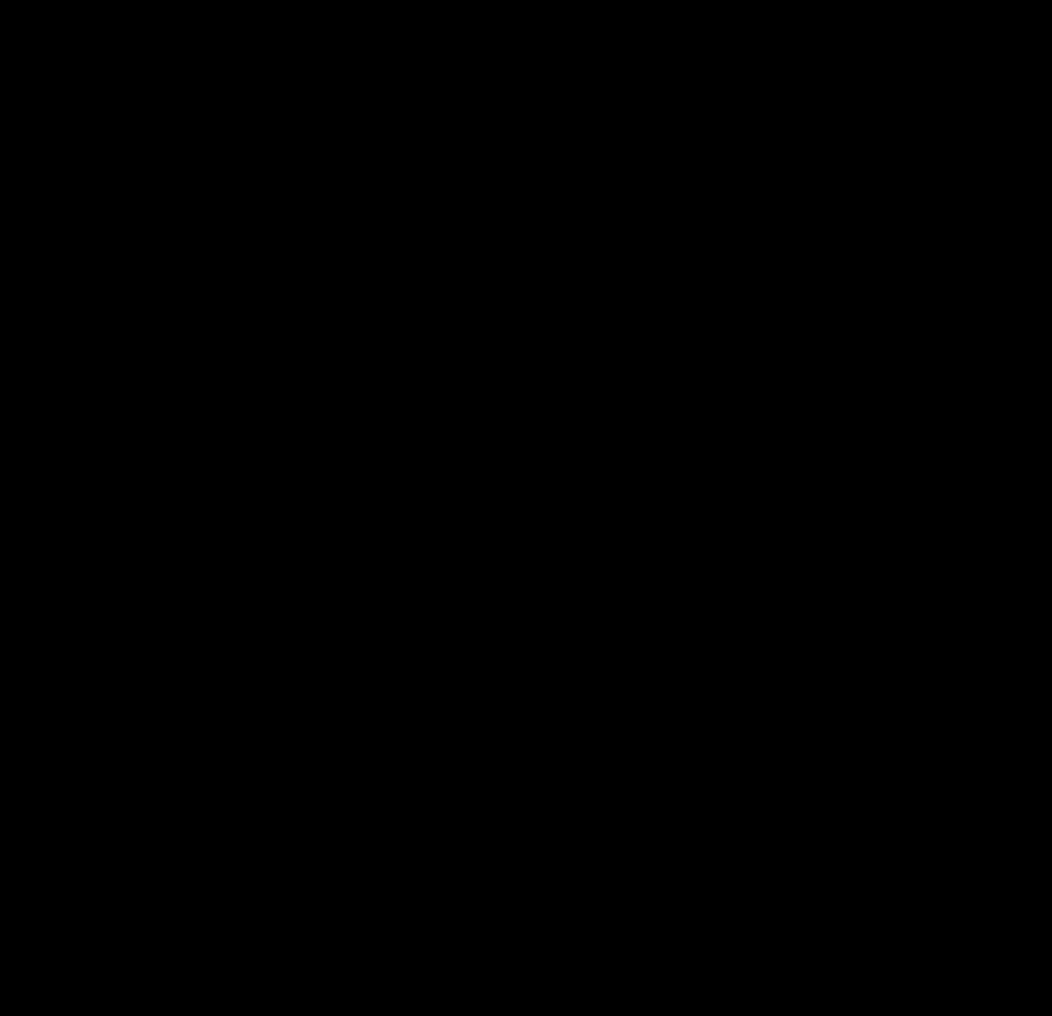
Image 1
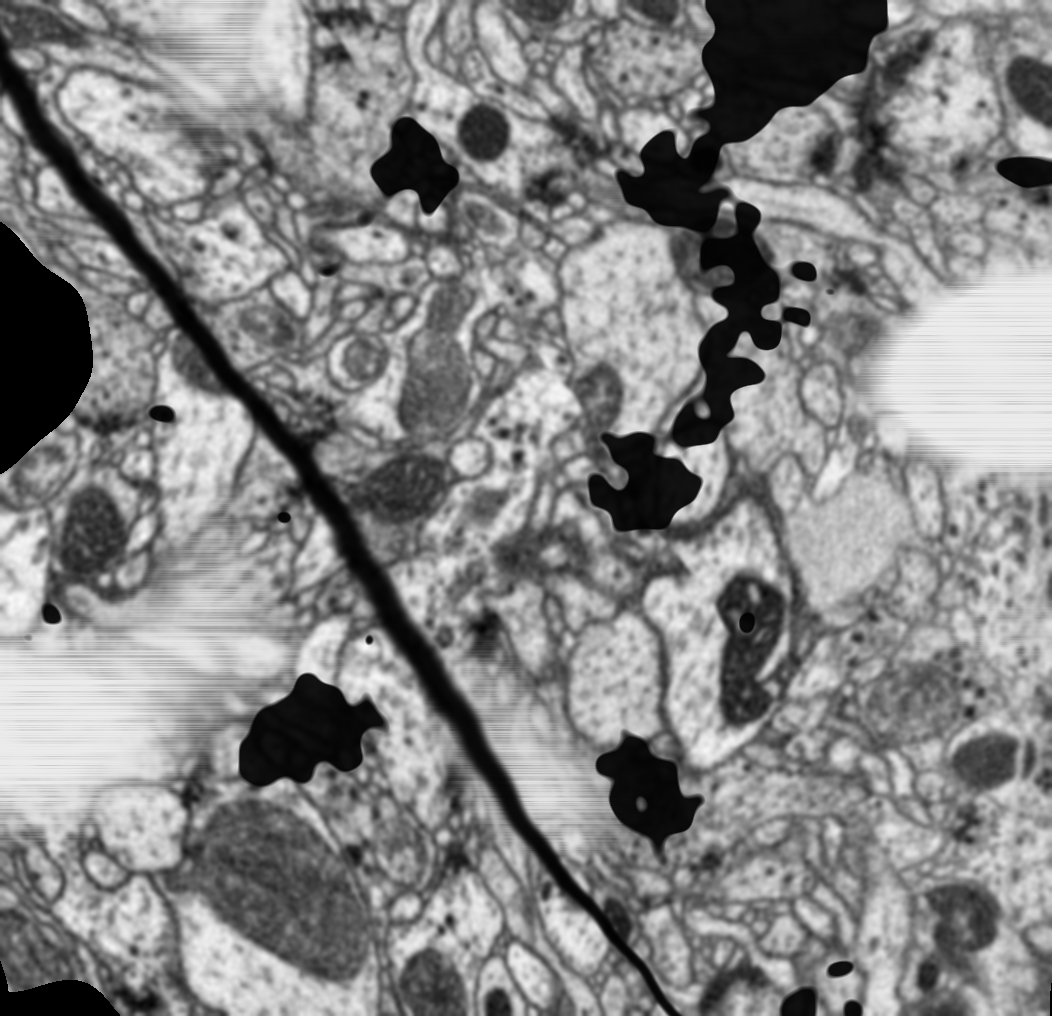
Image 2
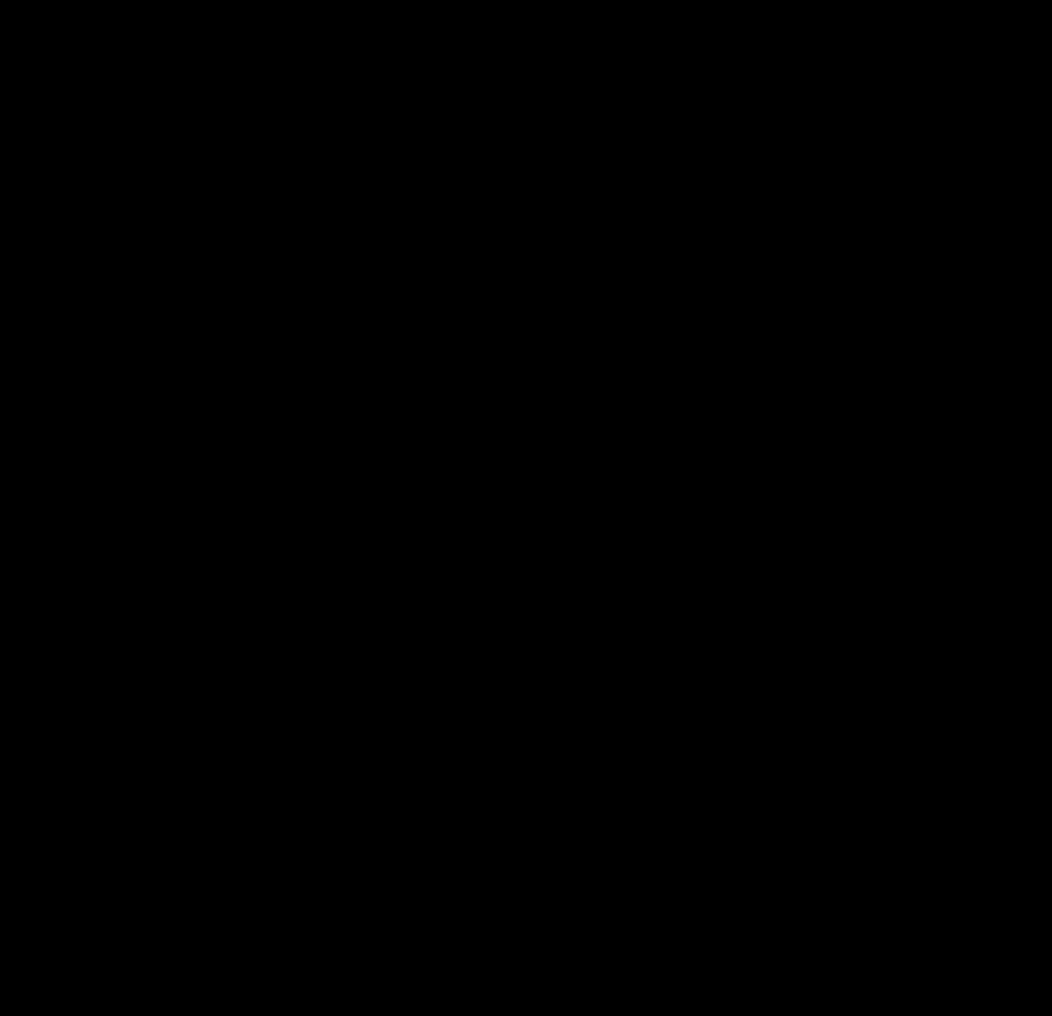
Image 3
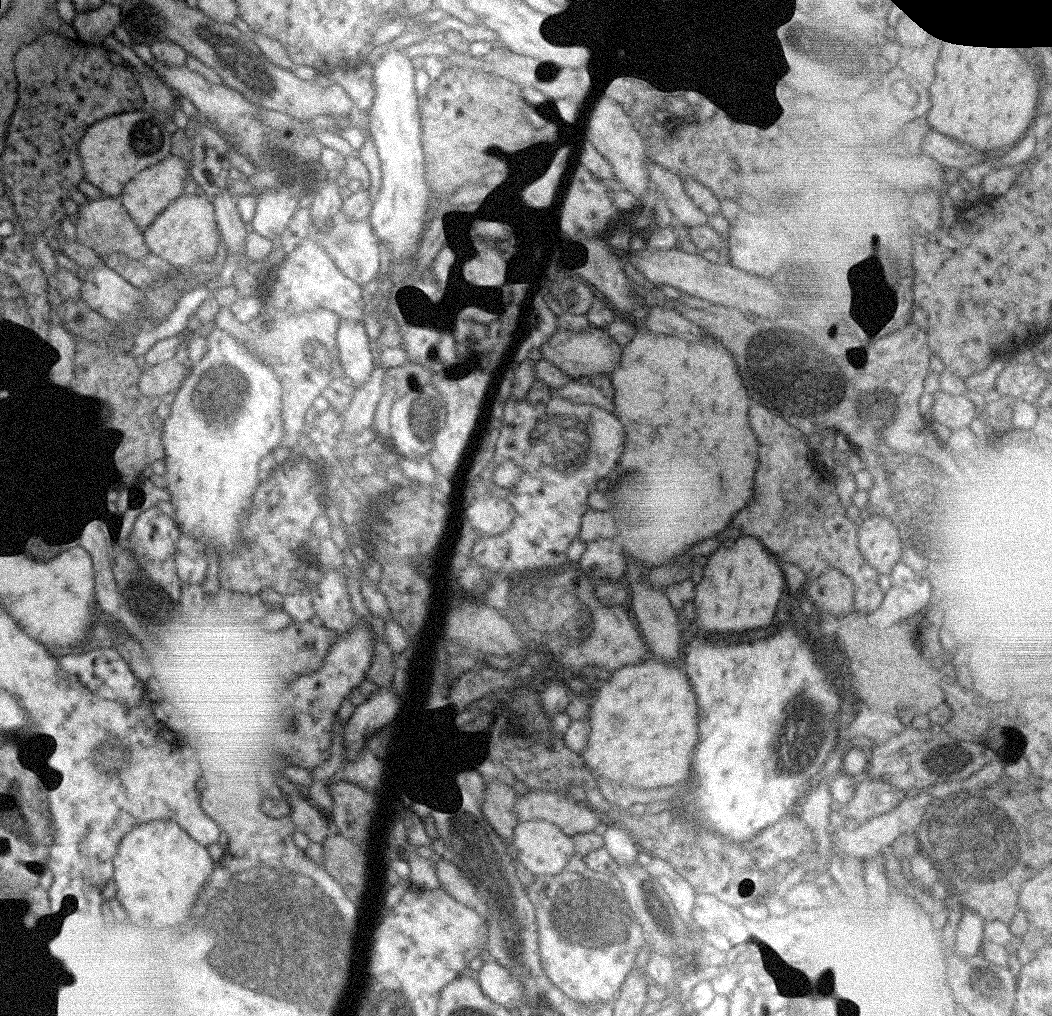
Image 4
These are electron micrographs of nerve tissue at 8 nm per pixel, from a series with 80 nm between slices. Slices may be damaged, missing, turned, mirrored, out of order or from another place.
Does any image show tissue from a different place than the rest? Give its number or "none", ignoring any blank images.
none

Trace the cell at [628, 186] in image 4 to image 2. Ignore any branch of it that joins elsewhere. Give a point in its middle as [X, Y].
[506, 55]

